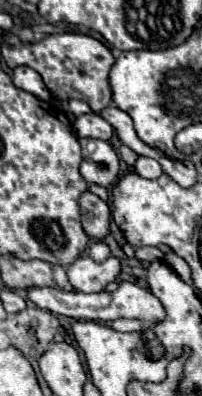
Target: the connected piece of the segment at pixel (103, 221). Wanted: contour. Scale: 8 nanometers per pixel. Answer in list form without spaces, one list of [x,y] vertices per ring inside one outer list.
[[[84,192],[80,196],[80,212],[84,232],[94,240],[104,240],[110,234],[110,208],[104,200],[100,200],[92,192]]]

